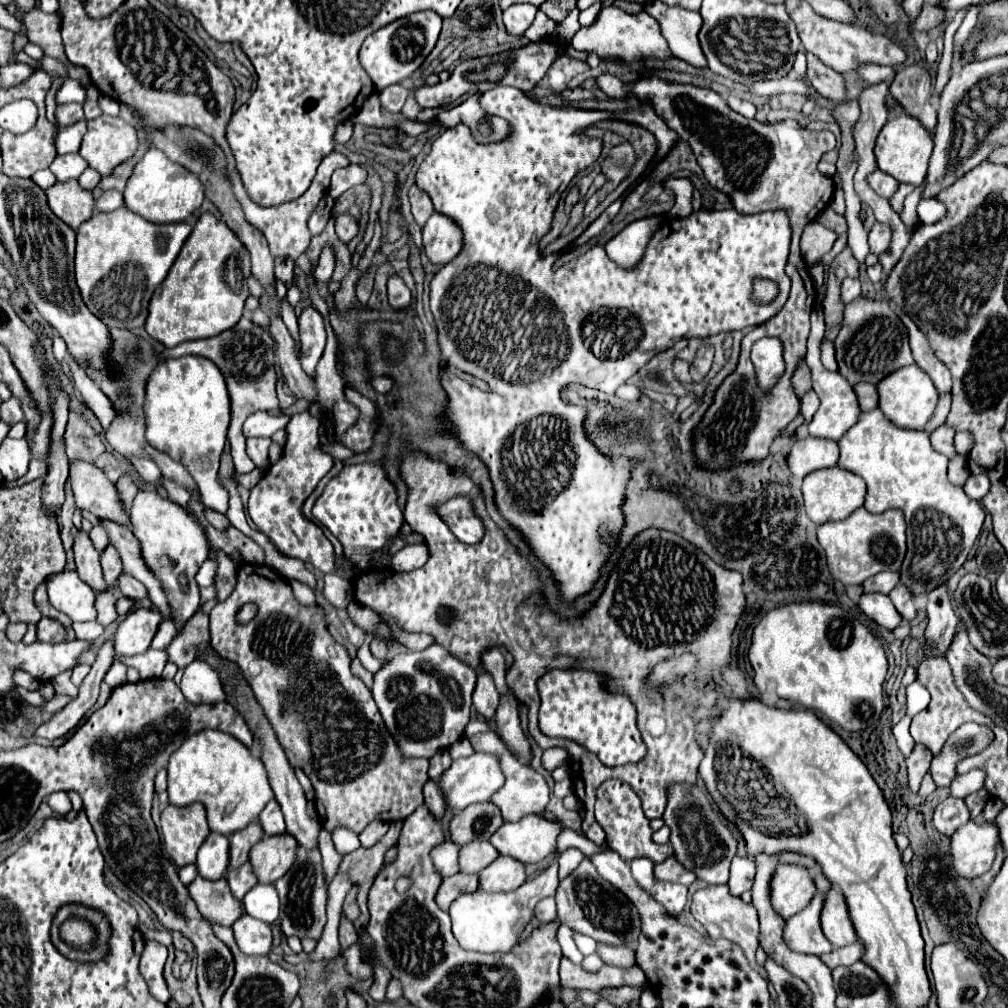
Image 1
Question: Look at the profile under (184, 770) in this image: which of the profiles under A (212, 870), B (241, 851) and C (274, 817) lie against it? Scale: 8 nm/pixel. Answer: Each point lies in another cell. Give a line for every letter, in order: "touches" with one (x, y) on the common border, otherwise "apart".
A: touches (220, 833)
B: touches (243, 828)
C: touches (263, 808)

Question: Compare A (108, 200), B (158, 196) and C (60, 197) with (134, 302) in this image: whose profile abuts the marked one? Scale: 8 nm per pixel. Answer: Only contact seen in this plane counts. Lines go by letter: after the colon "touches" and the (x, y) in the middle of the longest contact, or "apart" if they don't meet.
A: touches (110, 211)
B: touches (148, 219)
C: touches (85, 220)

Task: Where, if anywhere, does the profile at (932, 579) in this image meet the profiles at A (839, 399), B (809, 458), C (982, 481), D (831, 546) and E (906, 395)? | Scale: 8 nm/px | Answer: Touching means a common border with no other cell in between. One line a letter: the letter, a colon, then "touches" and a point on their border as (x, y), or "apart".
A: touches (850, 427)
B: touches (839, 452)
C: touches (968, 495)
D: touches (904, 520)
E: touches (898, 425)

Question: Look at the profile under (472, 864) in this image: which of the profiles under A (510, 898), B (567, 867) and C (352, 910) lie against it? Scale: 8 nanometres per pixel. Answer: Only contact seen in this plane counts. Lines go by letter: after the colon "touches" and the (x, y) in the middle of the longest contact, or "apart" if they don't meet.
A: apart
B: apart
C: apart

